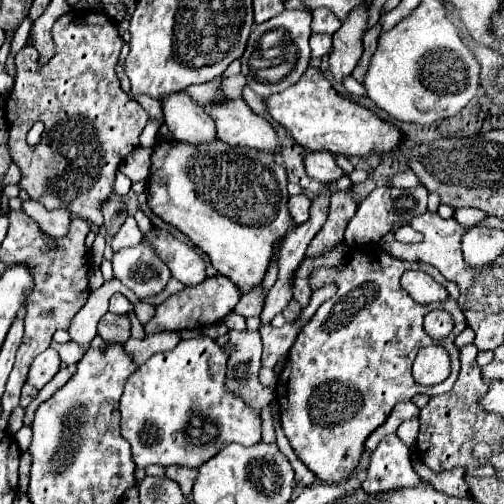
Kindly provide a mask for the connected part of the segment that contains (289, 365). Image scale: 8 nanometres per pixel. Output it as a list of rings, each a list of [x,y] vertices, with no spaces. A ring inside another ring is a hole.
[[[375,246],[353,250],[339,270],[319,268],[311,276],[313,290],[335,282],[337,294],[319,306],[291,346],[277,382],[277,404],[285,436],[299,460],[327,484],[343,482],[353,474],[365,450],[365,440],[387,420],[397,402],[409,400],[419,392],[427,396],[443,394],[451,390],[459,374],[459,348],[455,346],[455,338],[467,326],[455,302],[459,286],[443,280],[441,284],[449,292],[449,300],[419,304],[407,296],[399,282],[405,270],[423,270],[431,278],[441,278],[439,270],[431,264],[391,258]],[[431,310],[447,310],[453,316],[455,328],[449,336],[435,340],[425,334],[423,318]],[[423,344],[439,344],[451,350],[451,374],[437,386],[419,386],[413,380],[413,360]]]

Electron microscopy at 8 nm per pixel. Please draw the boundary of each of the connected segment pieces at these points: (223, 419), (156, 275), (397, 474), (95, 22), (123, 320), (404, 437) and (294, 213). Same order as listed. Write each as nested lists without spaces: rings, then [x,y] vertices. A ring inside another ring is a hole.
[[[199,334],[191,340],[181,340],[179,346],[169,352],[153,354],[143,366],[137,368],[135,374],[131,374],[121,396],[121,436],[131,444],[133,462],[139,468],[145,468],[149,464],[177,464],[183,468],[199,468],[231,442],[253,446],[253,442],[261,440],[259,414],[245,406],[241,398],[223,390],[225,364],[225,350],[219,348],[217,342],[207,334]]]
[[[139,242],[139,246],[123,248],[117,252],[113,256],[113,272],[115,278],[131,288],[141,300],[163,292],[171,278],[169,266],[155,258],[153,250],[143,246],[143,242]]]
[[[397,436],[385,438],[373,452],[369,462],[369,474],[363,482],[367,492],[385,492],[403,486],[417,486],[419,476],[411,464],[411,452]]]
[[[73,8],[55,22],[51,34],[57,50],[47,64],[39,64],[39,52],[33,48],[23,48],[17,54],[17,76],[15,86],[7,96],[5,116],[9,122],[11,156],[21,170],[19,188],[25,190],[31,200],[47,206],[47,210],[57,210],[59,200],[63,204],[69,204],[69,182],[115,182],[119,162],[139,146],[139,134],[145,128],[149,116],[143,106],[127,96],[119,86],[115,64],[119,60],[123,40],[117,36],[117,26],[109,22],[105,14]],[[37,120],[45,124],[45,132],[39,144],[29,146],[25,138],[29,128]]]
[[[107,312],[101,320],[99,320],[99,326],[97,326],[97,332],[99,336],[105,340],[105,342],[127,342],[129,338],[129,318],[127,316],[121,316],[121,314],[113,314],[113,312]]]
[[[413,418],[405,421],[397,430],[397,436],[409,447],[412,448],[415,444],[418,430],[419,418]]]
[[[297,194],[289,198],[289,214],[295,224],[303,224],[309,218],[309,198],[305,194]]]

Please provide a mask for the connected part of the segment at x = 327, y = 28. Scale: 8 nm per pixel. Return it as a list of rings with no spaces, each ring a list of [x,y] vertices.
[[[317,8],[313,10],[313,32],[327,32],[327,34],[333,34],[335,30],[339,30],[341,22],[335,14],[331,14],[331,10],[325,10],[325,8]]]

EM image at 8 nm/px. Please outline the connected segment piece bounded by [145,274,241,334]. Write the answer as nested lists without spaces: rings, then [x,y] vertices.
[[[217,274],[213,278],[205,278],[199,286],[187,286],[183,292],[177,292],[173,296],[169,296],[165,302],[161,302],[157,306],[157,314],[145,326],[145,332],[155,334],[155,332],[163,332],[163,330],[197,330],[197,328],[217,324],[227,314],[233,312],[239,298],[241,298],[241,292],[235,288],[235,284],[229,278],[225,278],[221,274]]]

